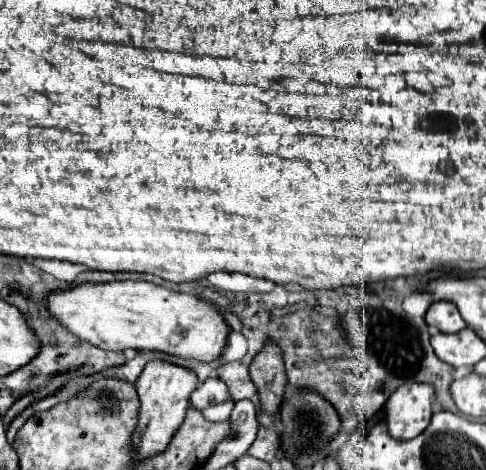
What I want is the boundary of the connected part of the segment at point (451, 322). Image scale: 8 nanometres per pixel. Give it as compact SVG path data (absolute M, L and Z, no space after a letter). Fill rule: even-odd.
M447 300L433 302L431 308L427 310L425 320L429 326L435 326L439 332L459 332L467 326L465 320L461 318L457 306Z

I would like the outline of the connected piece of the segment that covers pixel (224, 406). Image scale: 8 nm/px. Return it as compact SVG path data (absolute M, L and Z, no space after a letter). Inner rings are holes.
M233 400L205 408L203 410L203 416L207 420L211 420L211 422L221 422L221 420L227 420L231 416L231 410L233 410Z

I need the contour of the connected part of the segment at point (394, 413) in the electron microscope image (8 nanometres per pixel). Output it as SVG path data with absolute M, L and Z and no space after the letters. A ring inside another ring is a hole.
M413 382L399 386L387 400L385 418L391 436L395 438L415 438L421 434L433 416L431 400L435 400L435 388Z

